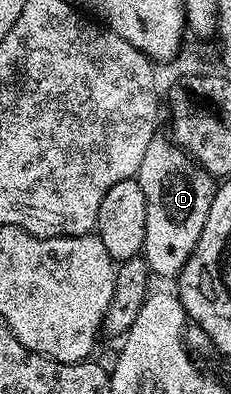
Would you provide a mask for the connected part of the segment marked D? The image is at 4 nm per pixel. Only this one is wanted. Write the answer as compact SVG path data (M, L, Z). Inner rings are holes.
M158 135L143 154L135 180L143 187L143 200L147 202L143 260L154 278L176 279L195 251L199 235L203 235L203 223L207 223L207 211L211 211L213 202L215 179L168 136Z

